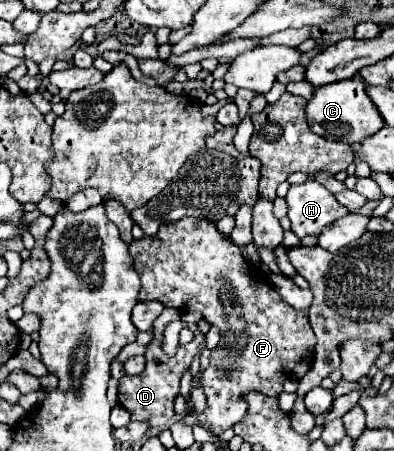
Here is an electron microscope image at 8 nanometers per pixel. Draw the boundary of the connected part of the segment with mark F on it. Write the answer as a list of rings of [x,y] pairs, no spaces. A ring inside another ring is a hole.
[[[182,218],[176,224],[166,224],[154,238],[142,238],[134,240],[130,244],[130,256],[134,258],[134,270],[138,272],[142,280],[142,288],[138,294],[138,300],[158,300],[164,306],[172,306],[178,310],[200,310],[202,316],[214,324],[220,330],[220,346],[212,350],[210,366],[202,372],[202,386],[208,398],[208,406],[204,414],[196,416],[194,410],[190,410],[184,420],[188,424],[200,422],[204,428],[214,430],[216,434],[222,434],[236,422],[240,422],[242,414],[246,412],[246,402],[242,402],[240,394],[246,390],[262,390],[264,394],[278,396],[282,392],[284,380],[292,374],[294,364],[308,352],[314,350],[316,338],[310,330],[308,312],[294,310],[288,302],[282,300],[282,296],[272,290],[272,284],[268,282],[268,276],[262,274],[256,266],[248,264],[240,252],[238,246],[232,246],[230,238],[222,236],[216,230],[216,224],[210,224],[206,220],[196,218]],[[228,318],[232,318],[232,326],[240,324],[240,330],[228,328]]]

